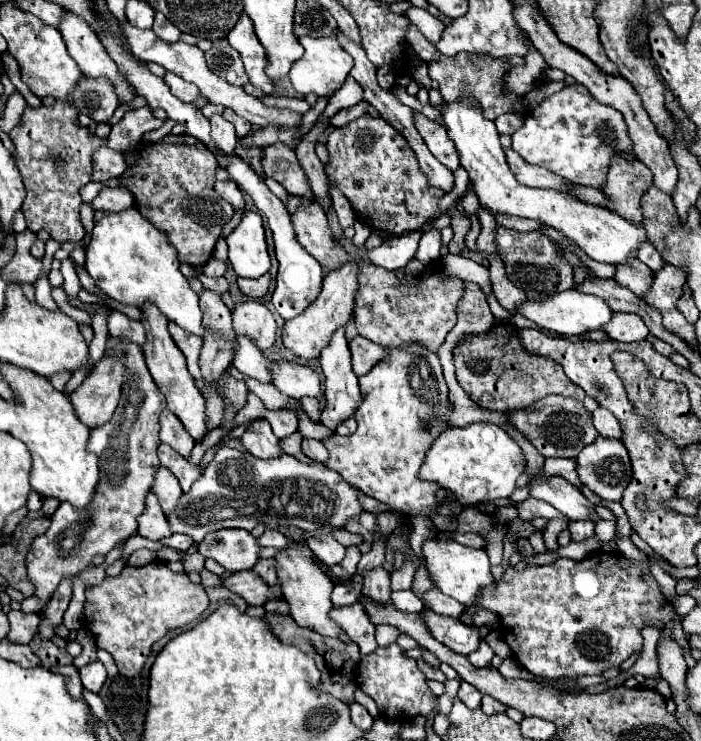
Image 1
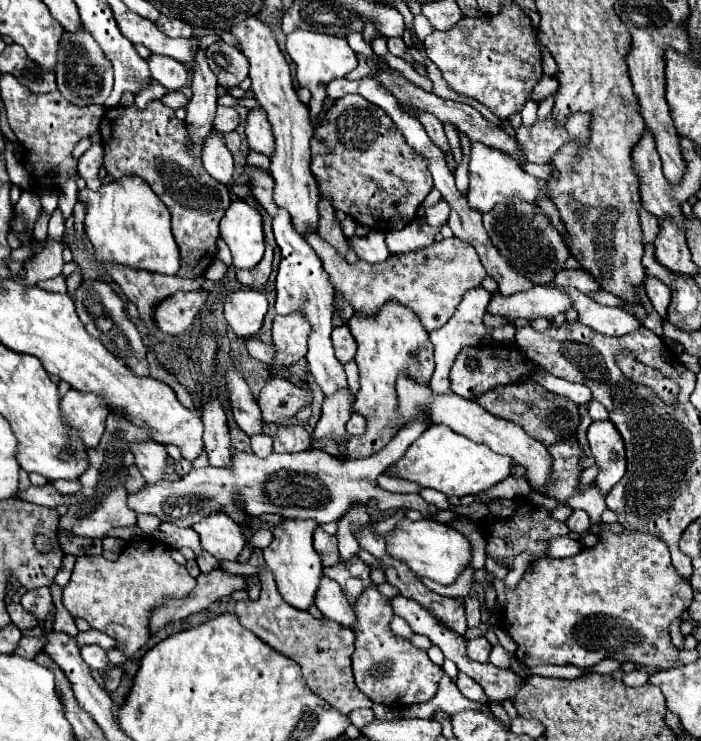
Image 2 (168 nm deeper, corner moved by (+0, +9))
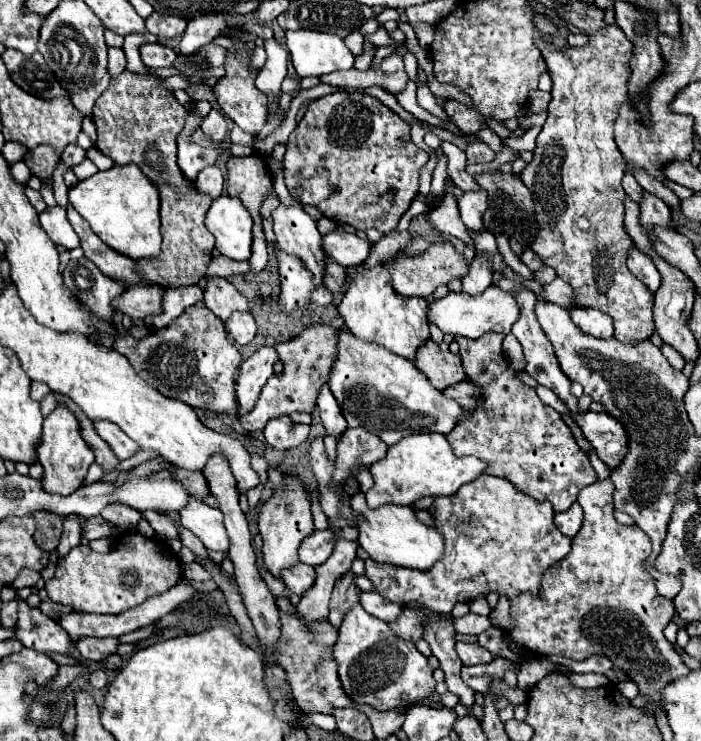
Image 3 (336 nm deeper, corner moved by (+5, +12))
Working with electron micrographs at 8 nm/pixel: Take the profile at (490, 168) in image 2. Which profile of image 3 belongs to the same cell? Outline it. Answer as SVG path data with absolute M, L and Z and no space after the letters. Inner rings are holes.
M484 190L480 192L464 192L464 196L458 198L458 208L462 222L466 228L482 230L482 214L488 207L488 194Z

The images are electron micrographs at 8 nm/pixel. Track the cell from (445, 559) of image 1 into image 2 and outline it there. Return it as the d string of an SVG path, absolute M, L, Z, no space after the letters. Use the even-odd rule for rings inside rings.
M401 519L393 531L385 533L385 543L389 547L389 555L393 559L403 559L409 569L419 577L429 577L437 583L451 585L455 579L463 573L463 569L471 563L471 545L469 539L463 537L459 531L437 523L433 519L421 519L421 521L409 521Z

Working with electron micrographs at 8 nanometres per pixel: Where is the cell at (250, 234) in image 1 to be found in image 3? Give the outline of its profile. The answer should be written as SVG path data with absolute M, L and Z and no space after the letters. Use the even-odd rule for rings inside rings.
M220 196L206 214L206 228L216 236L216 248L232 260L248 260L252 248L252 218L244 204L232 196Z

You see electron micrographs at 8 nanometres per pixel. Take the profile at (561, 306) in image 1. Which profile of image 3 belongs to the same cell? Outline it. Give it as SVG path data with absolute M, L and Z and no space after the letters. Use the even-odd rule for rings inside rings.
M490 286L488 290L484 290L484 294L480 296L464 296L464 292L460 294L446 294L444 298L440 298L438 302L434 302L428 308L428 320L434 322L444 334L452 334L452 336L464 336L470 340L480 338L484 332L502 332L508 334L512 324L518 320L518 304L516 298L504 290L500 290L498 286Z

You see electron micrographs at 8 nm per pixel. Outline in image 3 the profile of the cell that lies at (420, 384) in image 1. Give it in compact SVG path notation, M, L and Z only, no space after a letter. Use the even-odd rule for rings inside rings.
M378 264L372 270L356 272L350 278L350 288L338 306L338 312L344 318L346 328L356 338L364 342L374 342L406 360L414 360L420 344L424 344L430 338L426 310L426 300L404 298L390 286L388 270L384 268L384 264Z

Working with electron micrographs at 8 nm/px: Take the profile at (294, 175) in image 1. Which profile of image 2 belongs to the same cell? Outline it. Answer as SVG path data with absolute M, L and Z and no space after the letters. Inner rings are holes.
M263 109L249 111L247 121L245 121L245 135L251 149L267 157L273 153L273 133L271 133L271 125Z

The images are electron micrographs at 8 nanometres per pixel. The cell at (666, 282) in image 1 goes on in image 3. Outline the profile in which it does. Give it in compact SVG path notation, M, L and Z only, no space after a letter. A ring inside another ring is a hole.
M644 192L644 204L640 204L640 222L648 232L656 226L670 228L670 208L656 196Z

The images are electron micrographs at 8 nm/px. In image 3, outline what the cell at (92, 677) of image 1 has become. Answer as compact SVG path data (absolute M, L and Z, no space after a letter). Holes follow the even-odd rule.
M80 638L76 640L76 650L86 660L104 662L110 654L116 652L118 640L116 638Z

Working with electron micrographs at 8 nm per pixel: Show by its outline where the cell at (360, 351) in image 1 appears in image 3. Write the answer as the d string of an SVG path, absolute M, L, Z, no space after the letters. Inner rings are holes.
M312 324L294 340L276 344L276 352L280 352L284 372L282 376L272 376L264 384L254 410L240 416L240 424L246 432L262 430L264 424L272 418L286 416L292 412L312 412L316 408L318 388L330 374L330 368L338 356L338 330L328 324Z

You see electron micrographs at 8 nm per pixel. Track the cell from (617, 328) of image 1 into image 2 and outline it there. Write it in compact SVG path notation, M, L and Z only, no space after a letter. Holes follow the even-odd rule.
M547 283L545 287L557 287L557 289L569 291L569 299L573 299L573 307L579 313L579 321L601 335L621 337L621 335L627 335L627 333L641 327L639 319L633 317L631 313L623 311L621 307L599 305L591 297L587 297L585 293L577 291L575 287L561 287L557 283Z

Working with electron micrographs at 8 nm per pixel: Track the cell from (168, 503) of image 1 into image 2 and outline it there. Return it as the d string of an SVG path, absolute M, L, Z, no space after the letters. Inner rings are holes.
M145 441L145 443L135 443L131 451L135 457L135 465L147 483L157 483L163 479L165 459L167 459L167 451L163 445L157 445L155 441Z

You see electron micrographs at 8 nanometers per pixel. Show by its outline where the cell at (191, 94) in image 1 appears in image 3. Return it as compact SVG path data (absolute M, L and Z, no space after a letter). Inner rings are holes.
M142 44L140 56L148 68L172 68L176 62L176 52L162 44Z

